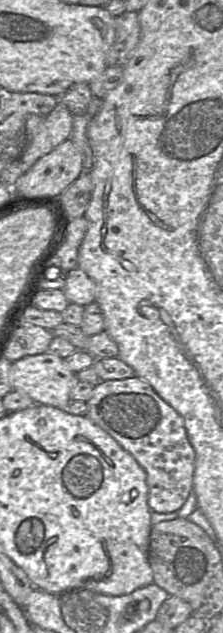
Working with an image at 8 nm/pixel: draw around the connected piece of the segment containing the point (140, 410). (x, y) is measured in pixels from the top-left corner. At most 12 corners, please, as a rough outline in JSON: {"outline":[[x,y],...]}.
{"outline":[[135,376],[101,381],[88,418],[147,473],[148,506],[193,490],[183,418]]}

